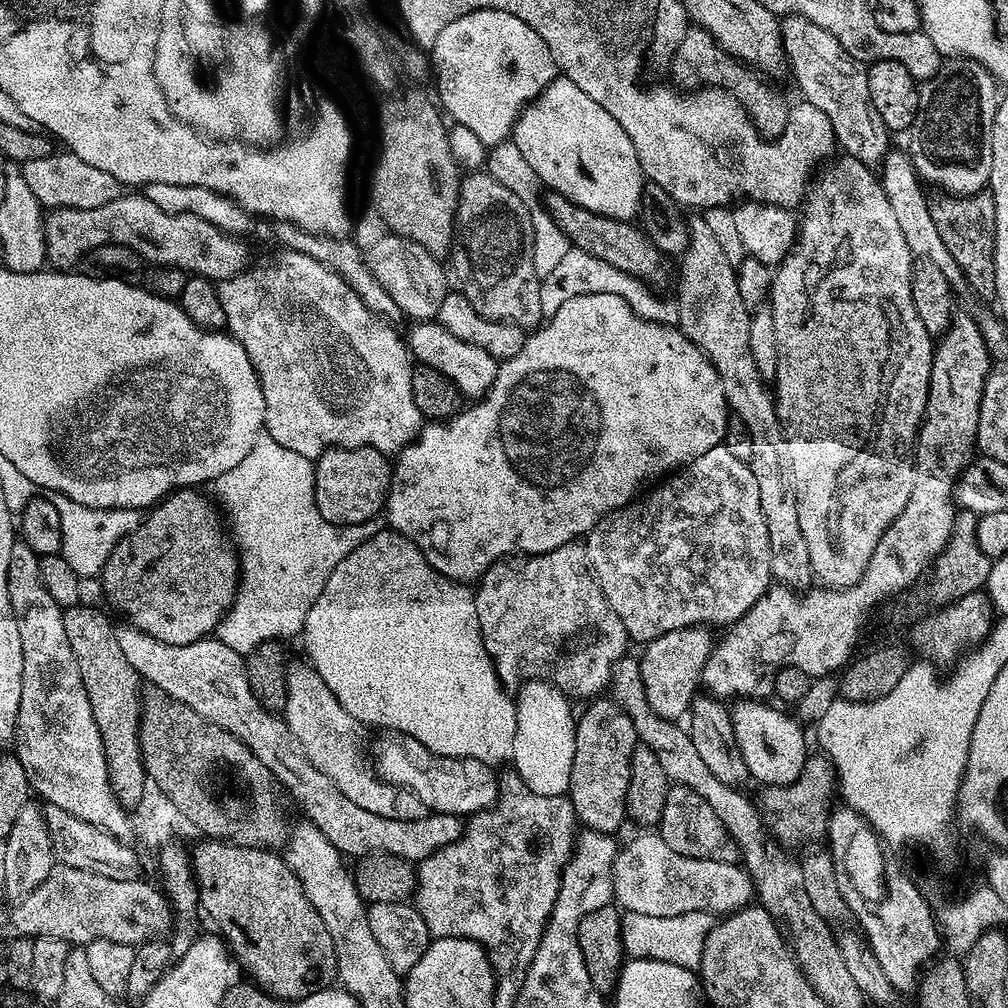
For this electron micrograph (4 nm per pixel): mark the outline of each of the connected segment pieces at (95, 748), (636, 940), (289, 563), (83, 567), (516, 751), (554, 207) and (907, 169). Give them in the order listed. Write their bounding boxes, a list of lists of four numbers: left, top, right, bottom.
[[10,542,133,838],[620,911,714,970],[211,434,386,658],[50,492,142,578],[510,680,577,796],[547,191,668,286],[878,150,969,293]]

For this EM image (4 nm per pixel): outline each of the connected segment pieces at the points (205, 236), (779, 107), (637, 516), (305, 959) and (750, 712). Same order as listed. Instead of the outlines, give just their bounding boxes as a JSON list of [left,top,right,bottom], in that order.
[[44,194,250,282],[674,27,790,138],[586,464,773,642],[190,841,336,1002],[730,698,810,786]]

